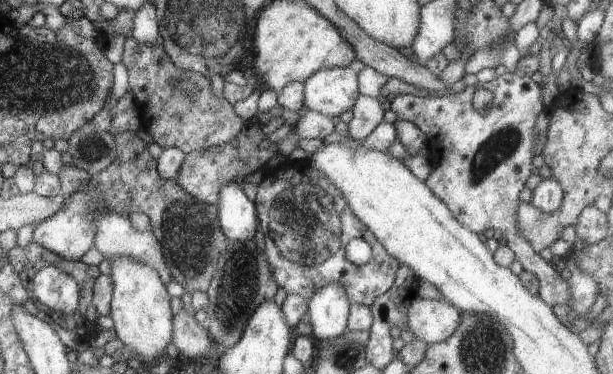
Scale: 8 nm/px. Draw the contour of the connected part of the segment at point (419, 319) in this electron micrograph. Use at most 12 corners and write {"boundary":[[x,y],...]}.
{"boundary":[[415,296],[406,330],[428,345],[458,329],[461,309]]}

